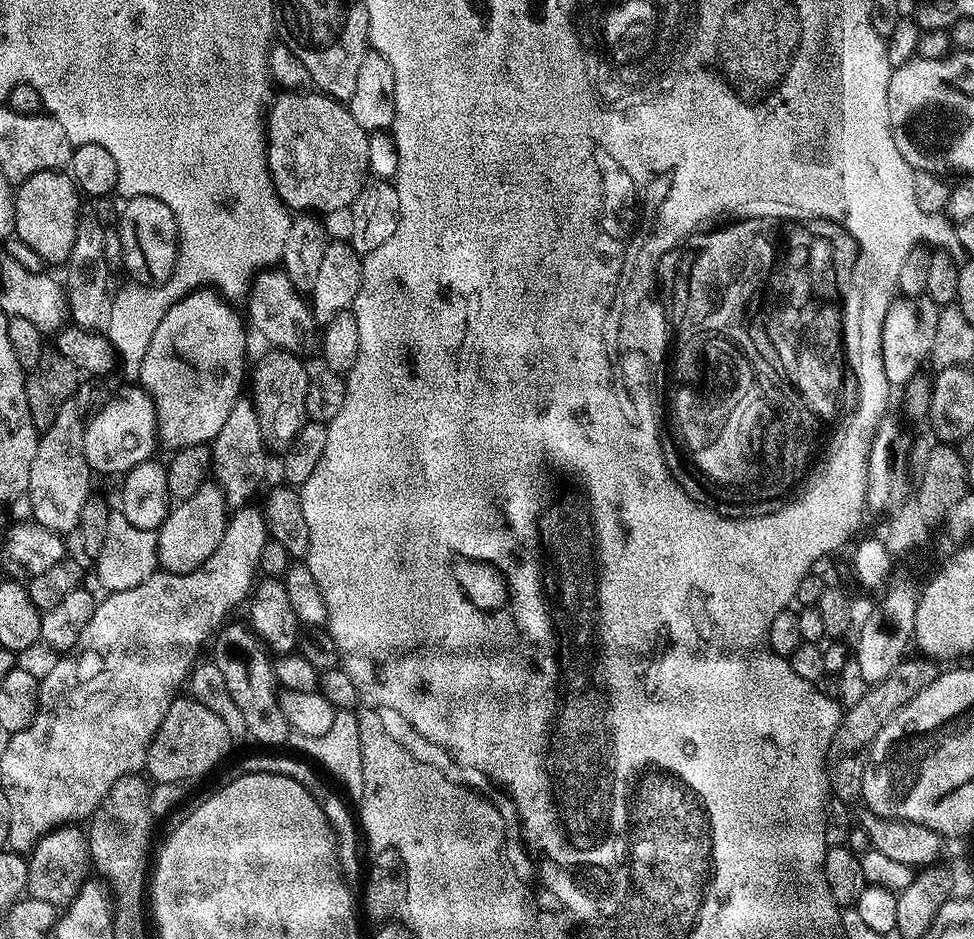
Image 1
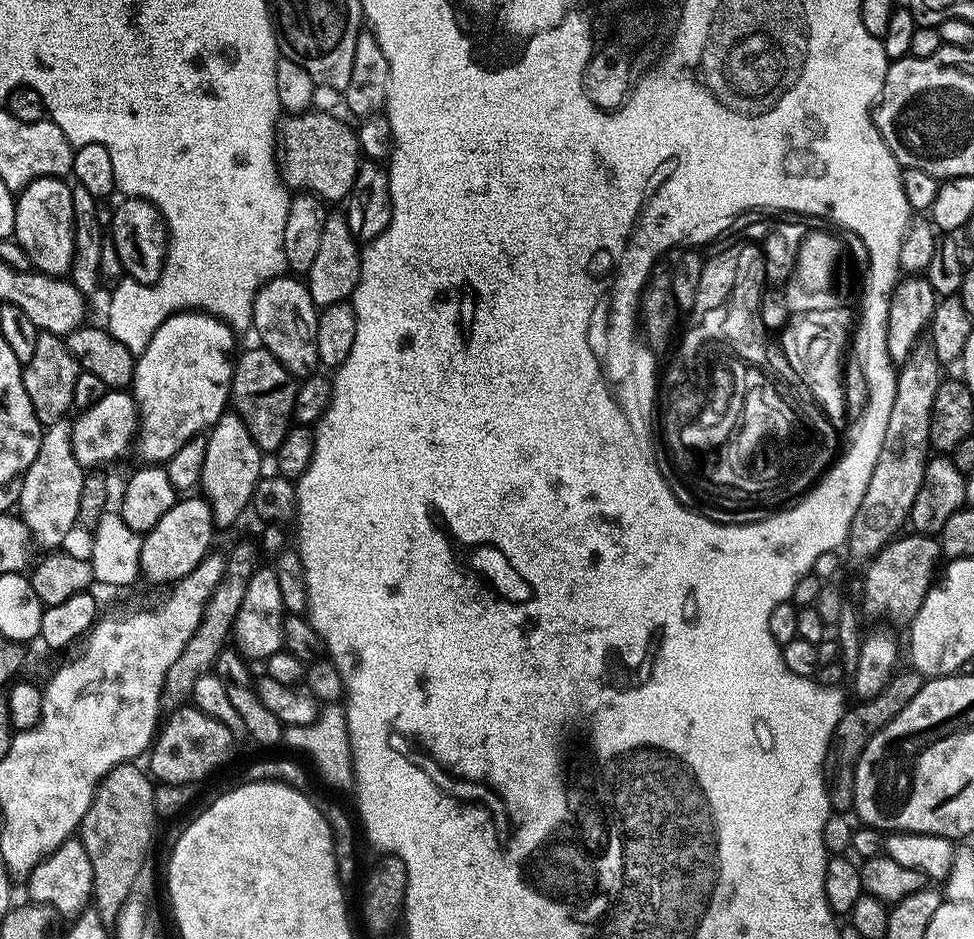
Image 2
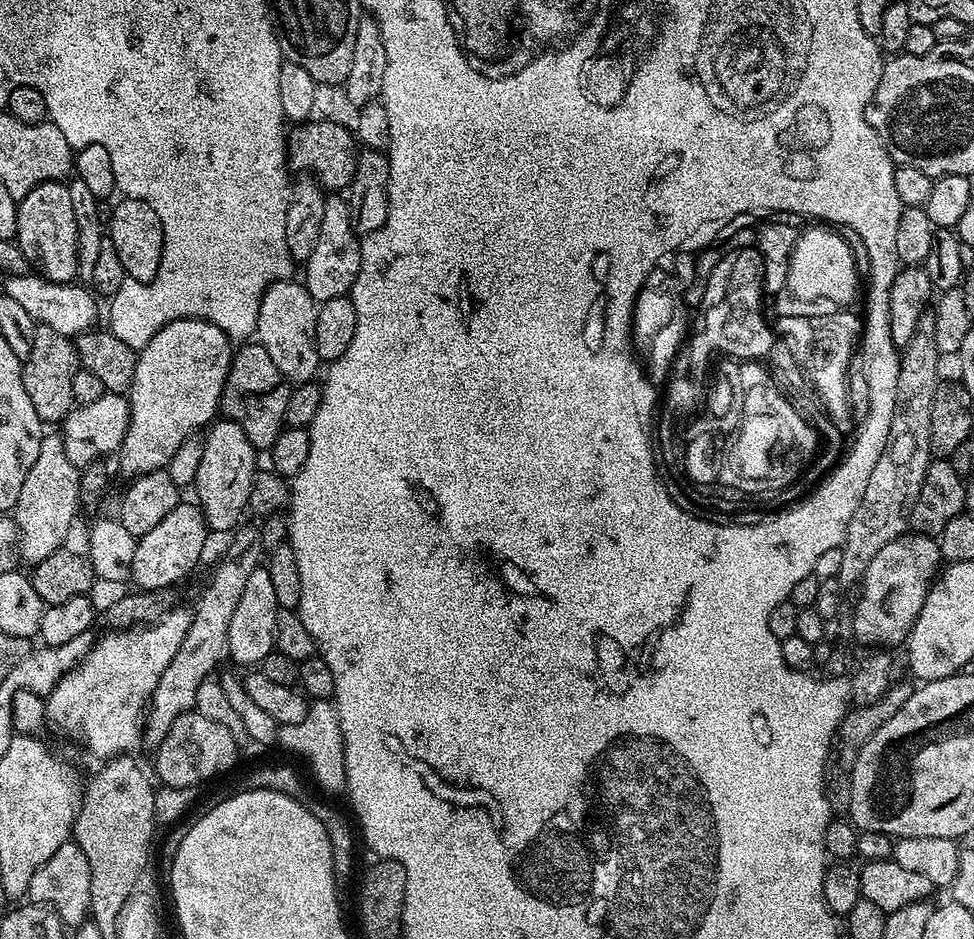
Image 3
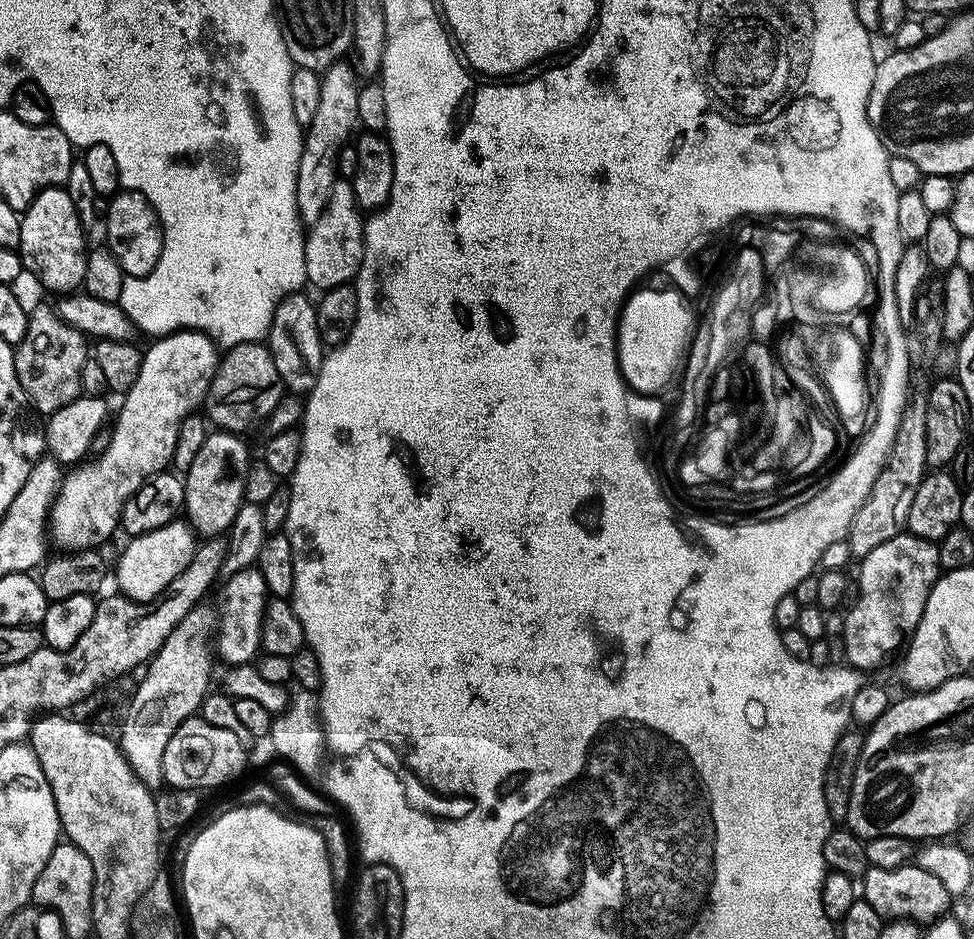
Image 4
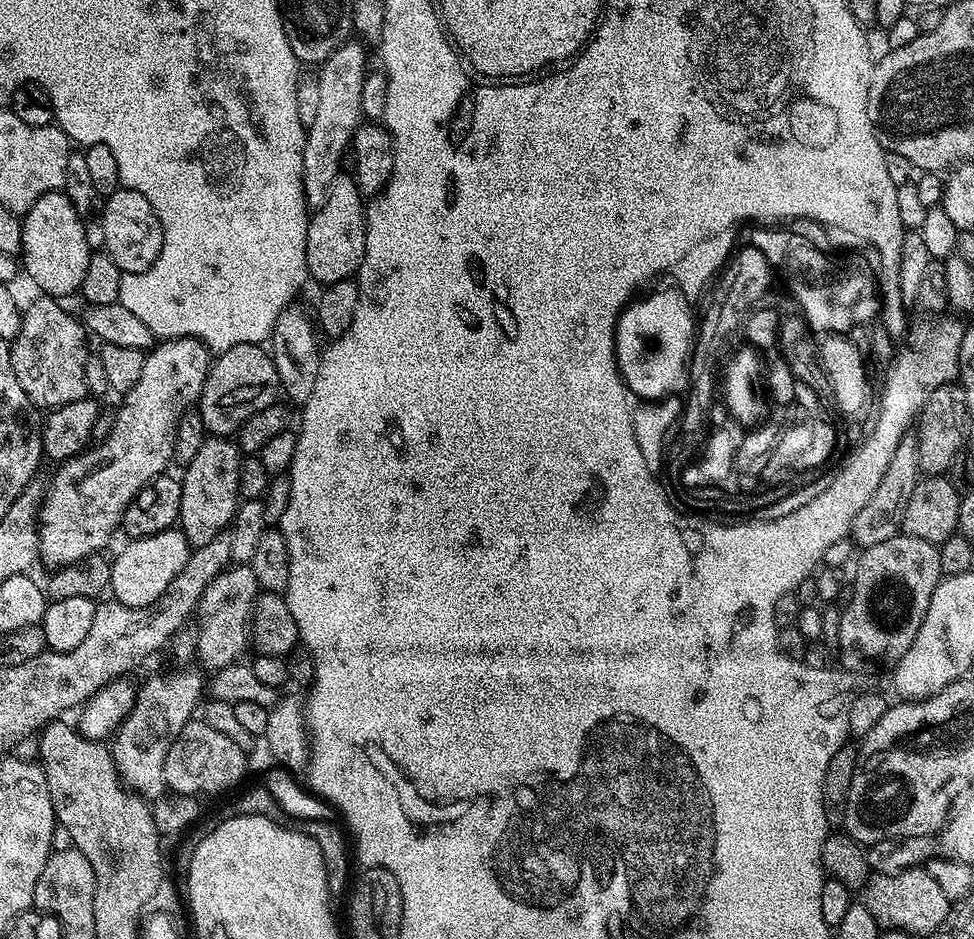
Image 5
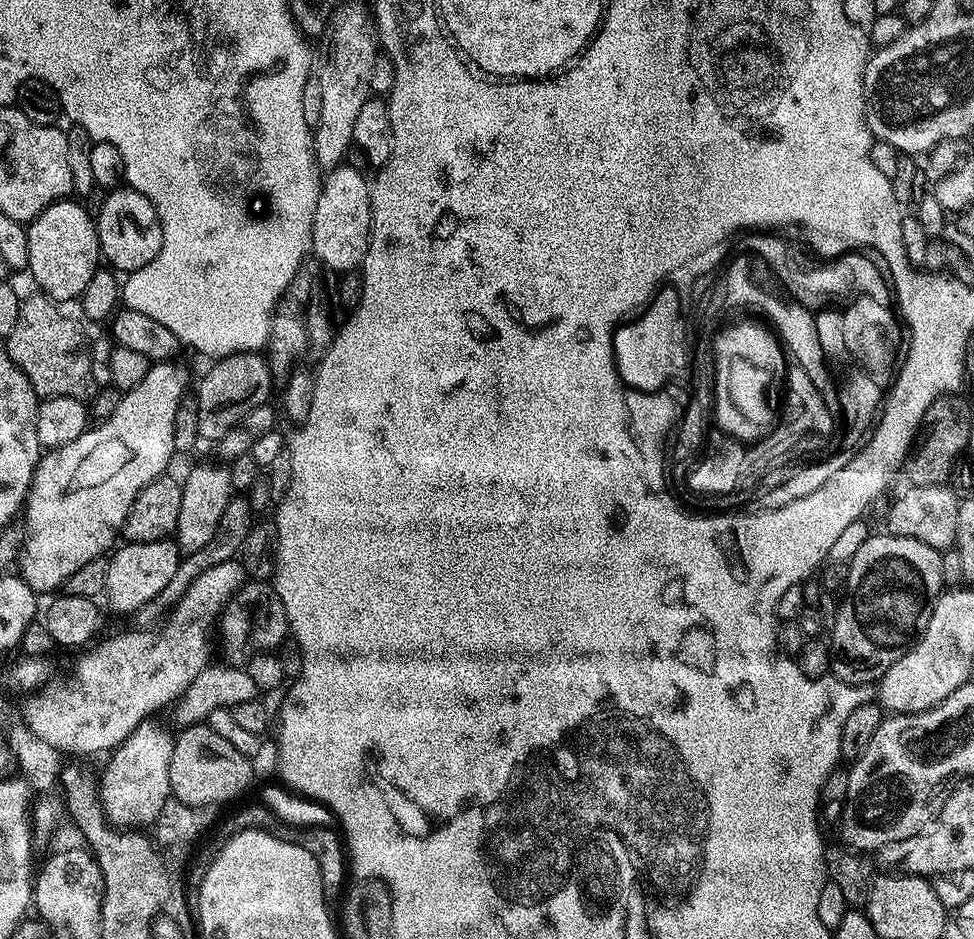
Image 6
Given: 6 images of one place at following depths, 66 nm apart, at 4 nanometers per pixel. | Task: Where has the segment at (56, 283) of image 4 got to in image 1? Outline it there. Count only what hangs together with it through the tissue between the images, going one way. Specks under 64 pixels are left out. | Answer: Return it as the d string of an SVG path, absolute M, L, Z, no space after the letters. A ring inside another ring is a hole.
M63 171L39 172L30 178L19 181L18 187L14 192L14 236L15 239L26 242L26 246L30 246L30 250L34 250L34 254L38 254L38 258L42 258L45 265L63 266L68 263L70 258L70 250L74 250L74 234L76 233L76 223L82 215L80 208L81 193L75 184L72 183L71 176Z

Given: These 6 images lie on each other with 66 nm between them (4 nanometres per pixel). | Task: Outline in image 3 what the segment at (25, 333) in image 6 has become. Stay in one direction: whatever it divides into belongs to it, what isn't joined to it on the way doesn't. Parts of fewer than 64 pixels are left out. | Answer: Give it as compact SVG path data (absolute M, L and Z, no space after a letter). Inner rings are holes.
M37 327L34 334L34 346L22 362L26 394L30 394L30 403L34 405L38 418L45 425L59 425L65 420L76 404L74 398L74 374L81 367L76 354L75 343L69 337L58 334L58 330Z

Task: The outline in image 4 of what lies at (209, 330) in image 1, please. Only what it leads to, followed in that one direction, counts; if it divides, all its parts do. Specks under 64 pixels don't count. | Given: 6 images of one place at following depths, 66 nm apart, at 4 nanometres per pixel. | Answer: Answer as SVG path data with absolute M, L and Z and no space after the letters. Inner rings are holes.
M181 330L171 336L161 336L143 353L141 370L137 381L123 393L124 405L120 408L120 417L116 420L116 429L104 448L104 453L93 464L81 463L73 467L64 477L60 493L52 506L50 532L64 550L92 550L103 540L108 539L112 531L120 528L120 512L131 496L142 487L144 481L154 474L165 471L172 463L174 446L178 442L178 430L187 416L193 415L208 397L210 384L220 364L221 353L216 341L202 332Z

